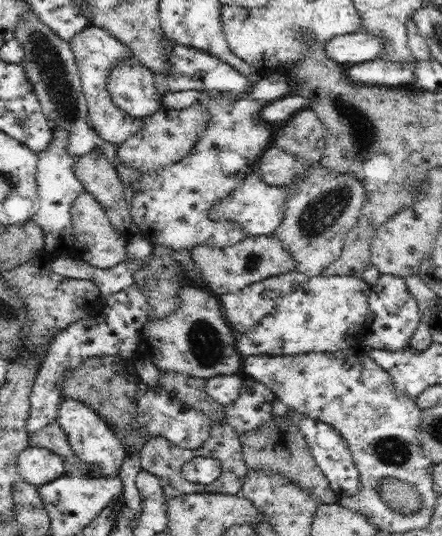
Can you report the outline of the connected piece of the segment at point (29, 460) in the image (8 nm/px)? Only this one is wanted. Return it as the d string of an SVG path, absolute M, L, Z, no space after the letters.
M37 445L24 448L17 460L18 479L32 485L46 485L67 474L59 454Z

